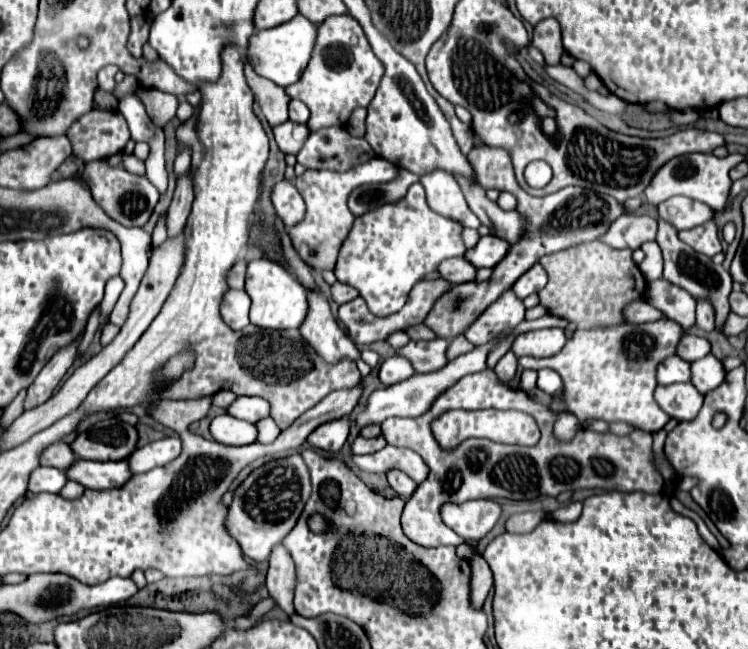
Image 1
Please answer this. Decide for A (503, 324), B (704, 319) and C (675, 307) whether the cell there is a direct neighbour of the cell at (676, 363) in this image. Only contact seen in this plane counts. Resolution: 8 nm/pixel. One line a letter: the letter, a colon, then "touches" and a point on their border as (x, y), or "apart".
A: apart
B: apart
C: apart

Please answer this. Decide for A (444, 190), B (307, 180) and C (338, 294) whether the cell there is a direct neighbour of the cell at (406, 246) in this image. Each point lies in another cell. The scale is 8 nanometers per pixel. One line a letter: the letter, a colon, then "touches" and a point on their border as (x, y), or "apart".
A: touches (436, 211)
B: touches (343, 243)
C: touches (350, 285)

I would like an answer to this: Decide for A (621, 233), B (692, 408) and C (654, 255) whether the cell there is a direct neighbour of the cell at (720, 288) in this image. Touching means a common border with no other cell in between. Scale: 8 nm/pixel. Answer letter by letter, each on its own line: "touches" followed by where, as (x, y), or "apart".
A: touches (657, 230)
B: apart
C: touches (662, 257)

